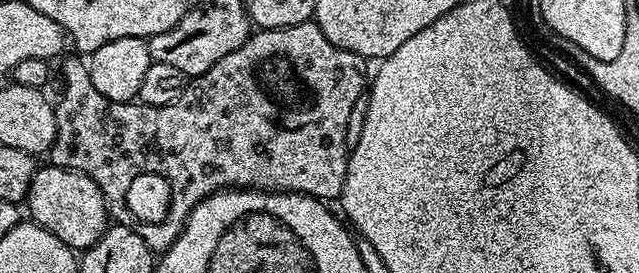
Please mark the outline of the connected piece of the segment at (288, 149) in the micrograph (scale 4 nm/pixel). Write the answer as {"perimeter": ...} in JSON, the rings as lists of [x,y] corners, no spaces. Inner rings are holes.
{"perimeter":[[[312,19],[304,23],[280,27],[279,29],[258,29],[251,32],[250,38],[240,47],[236,47],[236,51],[224,55],[224,59],[220,59],[220,63],[216,63],[216,67],[212,67],[207,73],[193,78],[187,84],[185,91],[180,95],[180,99],[176,99],[164,107],[143,105],[137,100],[113,101],[104,95],[100,95],[100,91],[96,91],[96,87],[92,87],[92,75],[90,74],[89,64],[81,56],[73,56],[68,58],[62,65],[62,94],[59,95],[58,101],[56,97],[56,104],[54,105],[56,135],[54,136],[54,142],[51,143],[48,150],[49,164],[56,167],[64,167],[65,169],[75,169],[84,175],[88,175],[97,185],[100,183],[106,185],[106,181],[108,181],[106,179],[108,177],[108,167],[110,169],[118,167],[118,163],[122,163],[122,159],[130,157],[130,159],[134,159],[134,163],[130,163],[130,167],[142,167],[140,169],[142,171],[140,177],[160,177],[166,185],[172,185],[172,187],[168,187],[170,189],[170,197],[166,201],[166,211],[164,213],[170,213],[170,217],[166,217],[166,221],[172,221],[174,229],[164,229],[164,237],[158,237],[156,243],[152,243],[152,251],[155,254],[161,255],[165,253],[168,247],[172,247],[172,243],[176,243],[176,239],[182,234],[182,226],[189,219],[190,213],[205,197],[210,197],[214,193],[220,193],[224,189],[237,187],[276,193],[306,193],[310,197],[316,197],[318,200],[327,203],[337,202],[341,198],[344,179],[346,178],[346,158],[348,156],[348,146],[345,139],[348,115],[351,114],[352,107],[356,104],[356,99],[359,99],[362,92],[367,88],[367,62],[352,51],[344,51],[340,47],[328,43],[328,39],[324,39],[324,31],[320,31],[320,27]]]}

